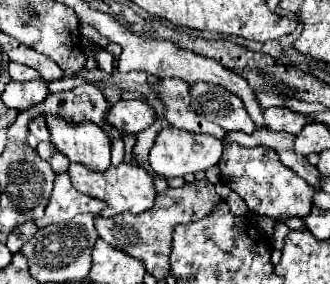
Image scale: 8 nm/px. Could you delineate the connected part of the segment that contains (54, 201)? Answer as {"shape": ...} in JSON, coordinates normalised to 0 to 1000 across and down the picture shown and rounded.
{"shape":[[[188,609],[164,637],[164,673],[145,701],[145,729],[133,736],[133,764],[109,771],[103,785],[115,799],[139,799],[139,792],[176,792],[176,785],[212,778],[218,764],[230,764],[242,750],[303,757],[315,722],[321,715],[309,715],[303,701],[279,701],[279,694],[230,673],[218,658],[206,616]]]}

